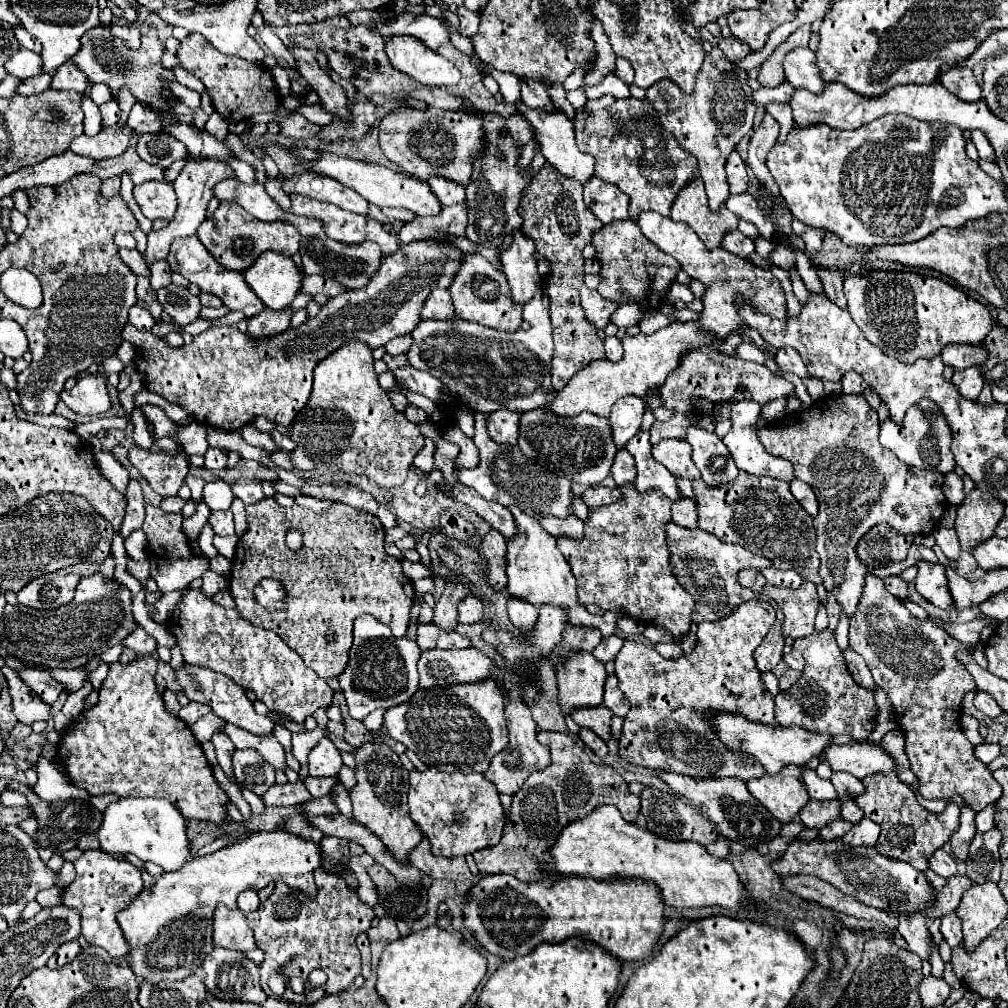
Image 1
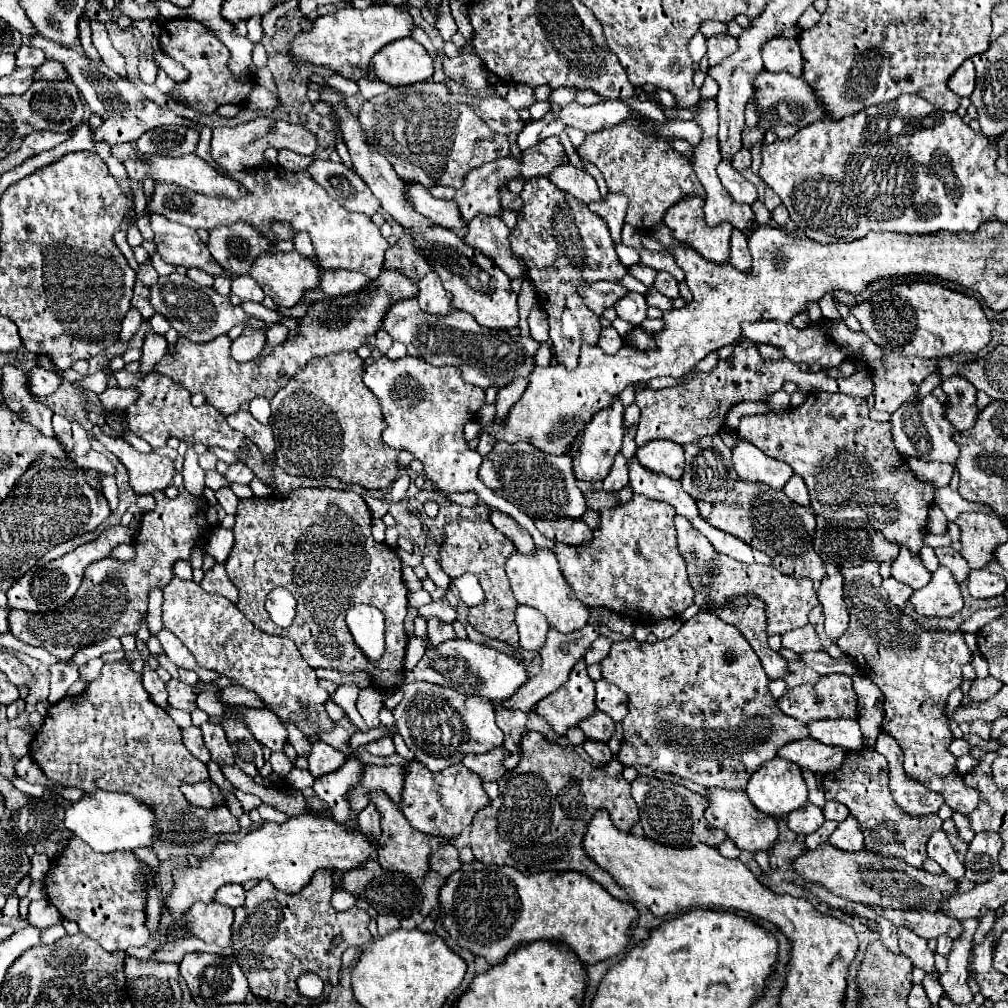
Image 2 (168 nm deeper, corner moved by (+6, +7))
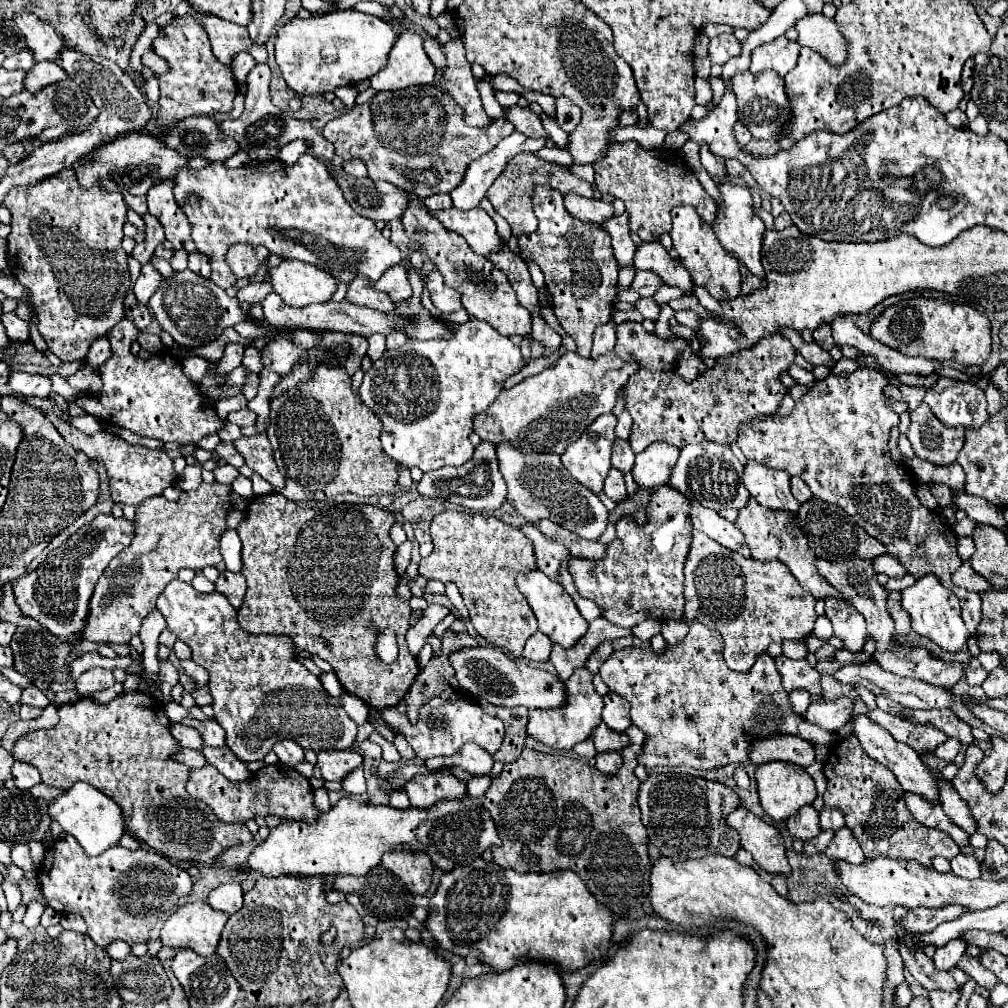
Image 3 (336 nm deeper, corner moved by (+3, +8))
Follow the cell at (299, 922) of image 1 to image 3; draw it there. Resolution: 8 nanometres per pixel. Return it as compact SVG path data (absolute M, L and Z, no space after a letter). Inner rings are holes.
M262 876L256 880L256 886L244 894L244 906L240 908L240 912L228 918L216 952L226 962L228 970L232 970L232 974L236 976L240 990L246 994L246 1000L252 1006L294 1006L302 1002L312 1002L318 1006L324 1002L332 1002L340 994L342 980L336 970L340 950L346 944L360 942L364 938L362 932L364 922L348 902L330 904L326 900L320 876L308 878L280 876L280 880ZM332 926L336 928L338 934L334 942L326 946L322 944L320 936Z

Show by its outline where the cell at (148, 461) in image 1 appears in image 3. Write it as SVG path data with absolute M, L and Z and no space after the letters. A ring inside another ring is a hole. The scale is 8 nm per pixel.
M46 414L46 418L56 426L56 430L64 436L64 440L72 448L90 456L90 460L98 460L104 464L104 468L108 472L108 482L110 482L110 496L116 504L138 506L142 500L162 494L164 488L168 488L176 480L174 460L164 450L148 450L142 446L132 446L132 444L124 442L120 436L106 432L106 430L100 430L100 432L88 436L88 434L76 430L74 426L66 424L64 420L60 420L56 414Z

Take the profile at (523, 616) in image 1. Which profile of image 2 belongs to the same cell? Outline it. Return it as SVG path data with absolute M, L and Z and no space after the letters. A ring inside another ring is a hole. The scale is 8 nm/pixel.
M519 605L515 609L515 625L519 627L519 645L529 651L539 651L545 643L545 635L549 631L549 623L537 609Z

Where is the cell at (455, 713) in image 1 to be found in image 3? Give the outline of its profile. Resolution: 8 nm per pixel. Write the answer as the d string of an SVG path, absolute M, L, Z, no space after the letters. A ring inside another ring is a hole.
M432 698L430 704L422 706L420 720L414 726L410 724L408 716L400 714L396 708L384 708L380 714L388 724L398 726L404 732L406 742L424 760L434 758L434 756L452 756L466 742L476 742L488 754L494 754L494 752L498 752L498 748L500 748L500 744L504 740L504 724L502 724L502 720L482 712L482 708L478 704L468 702L468 700L444 702L442 698Z

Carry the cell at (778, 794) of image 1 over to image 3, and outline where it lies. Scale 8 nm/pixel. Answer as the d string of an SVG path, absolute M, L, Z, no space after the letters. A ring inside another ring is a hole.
M768 762L760 764L756 768L756 784L760 794L760 804L766 814L770 814L774 820L782 822L790 818L796 810L800 810L806 804L812 804L816 798L816 784L808 776L804 768L798 768L796 764L784 764L784 762Z

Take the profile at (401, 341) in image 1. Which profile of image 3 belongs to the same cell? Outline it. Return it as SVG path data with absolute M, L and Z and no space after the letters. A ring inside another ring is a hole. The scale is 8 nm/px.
M372 334L372 336L368 338L368 352L366 352L366 356L368 356L372 362L378 360L378 358L384 354L384 350L386 350L384 340L386 340L384 334Z

